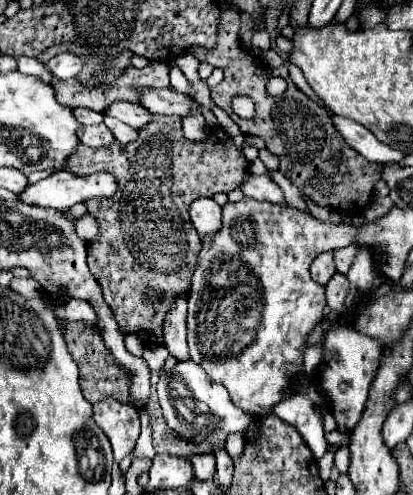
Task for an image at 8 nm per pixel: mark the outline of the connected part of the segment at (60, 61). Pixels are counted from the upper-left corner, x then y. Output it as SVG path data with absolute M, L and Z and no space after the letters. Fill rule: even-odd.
M62 52L60 56L54 58L54 62L50 62L50 74L58 80L70 80L78 74L82 66L82 60L70 52Z

